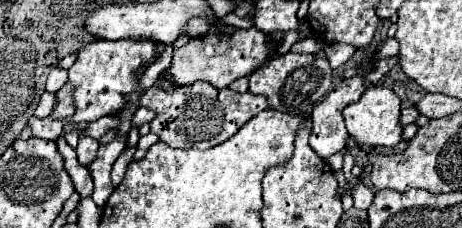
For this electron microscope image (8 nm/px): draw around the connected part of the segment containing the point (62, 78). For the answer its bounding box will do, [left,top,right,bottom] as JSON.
[47,66,67,94]

